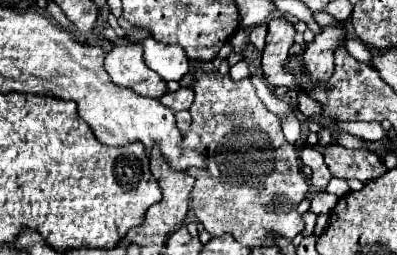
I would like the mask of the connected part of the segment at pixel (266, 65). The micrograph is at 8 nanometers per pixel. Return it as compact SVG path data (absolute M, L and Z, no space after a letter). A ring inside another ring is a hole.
M272 18L268 22L268 38L262 54L262 72L272 86L296 86L294 78L282 70L284 60L288 58L288 50L294 44L296 28L288 18Z

